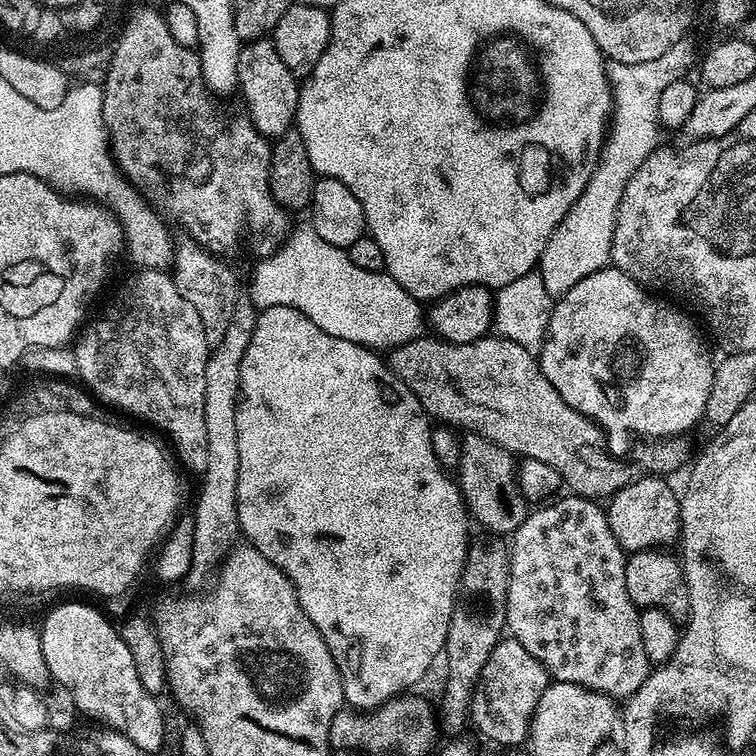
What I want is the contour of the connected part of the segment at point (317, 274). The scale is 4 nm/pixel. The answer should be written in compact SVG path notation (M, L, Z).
M311 226L293 227L266 264L268 268L258 269L252 280L250 300L257 309L290 306L306 314L318 330L373 350L411 344L421 335L420 327L425 327L421 301L402 290L393 276L387 271L371 272L354 266L345 249L322 242Z

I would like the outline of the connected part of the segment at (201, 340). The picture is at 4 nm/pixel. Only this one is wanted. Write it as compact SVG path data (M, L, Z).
M141 268L133 273L113 294L112 301L104 308L104 316L98 317L97 320L89 319L79 329L74 340L76 376L84 379L89 384L87 387L91 395L104 404L113 404L132 416L141 416L142 419L149 420L154 427L168 432L181 462L190 471L203 473L208 453L204 399L210 345L206 330L202 330L202 318L198 318L198 310L194 310L194 306L190 306L190 302L182 298L175 279L167 271Z

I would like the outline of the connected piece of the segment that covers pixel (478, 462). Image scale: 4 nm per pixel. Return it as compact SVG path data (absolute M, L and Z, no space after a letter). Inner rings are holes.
M468 434L461 439L458 461L460 493L464 495L464 505L468 507L471 519L489 528L492 531L489 533L511 534L528 517L530 504L520 492L520 484L516 481L517 471L518 464L512 453L490 442L490 438Z

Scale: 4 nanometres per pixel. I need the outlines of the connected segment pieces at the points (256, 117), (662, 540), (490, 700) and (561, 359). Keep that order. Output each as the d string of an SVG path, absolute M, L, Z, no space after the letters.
M270 38L245 43L238 54L238 92L244 95L246 115L266 138L279 138L293 131L300 101L298 77L282 62Z
M640 474L607 501L610 530L614 530L614 538L618 538L625 553L660 550L681 539L680 496L677 489L675 492L668 482L662 476Z
M511 638L501 639L494 646L486 666L482 670L480 680L476 683L476 690L472 695L471 723L488 740L496 744L520 744L528 739L528 726L532 722L532 715L538 706L538 698L548 689L550 677L548 672L522 646Z
M609 266L582 278L578 286L574 286L569 292L563 293L555 301L555 308L549 318L547 335L544 337L543 347L538 352L540 361L540 371L562 394L565 402L574 410L581 412L583 416L588 416L595 420L604 429L608 437L608 448L613 456L620 458L625 455L624 451L628 448L628 435L633 432L636 436L648 436L644 438L669 438L679 437L687 433L687 428L692 428L697 423L701 423L704 411L706 410L706 398L710 398L710 386L714 386L714 374L716 364L712 356L708 353L708 348L704 345L702 337L696 333L696 328L679 312L679 307L671 303L659 304L655 295L649 294L637 280L630 278L615 266Z

